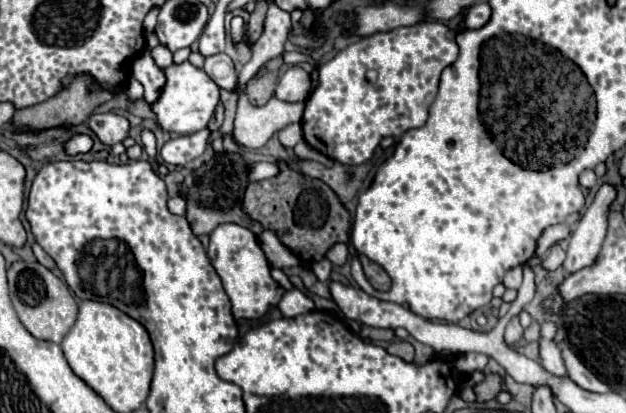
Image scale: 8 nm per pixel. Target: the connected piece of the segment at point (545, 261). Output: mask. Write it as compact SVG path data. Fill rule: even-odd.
M555 244L555 246L549 250L549 254L547 254L545 258L541 258L541 256L535 254L527 264L529 264L531 268L541 266L543 270L553 272L553 270L557 270L557 268L563 264L563 260L565 260L565 250L563 250L559 244Z

